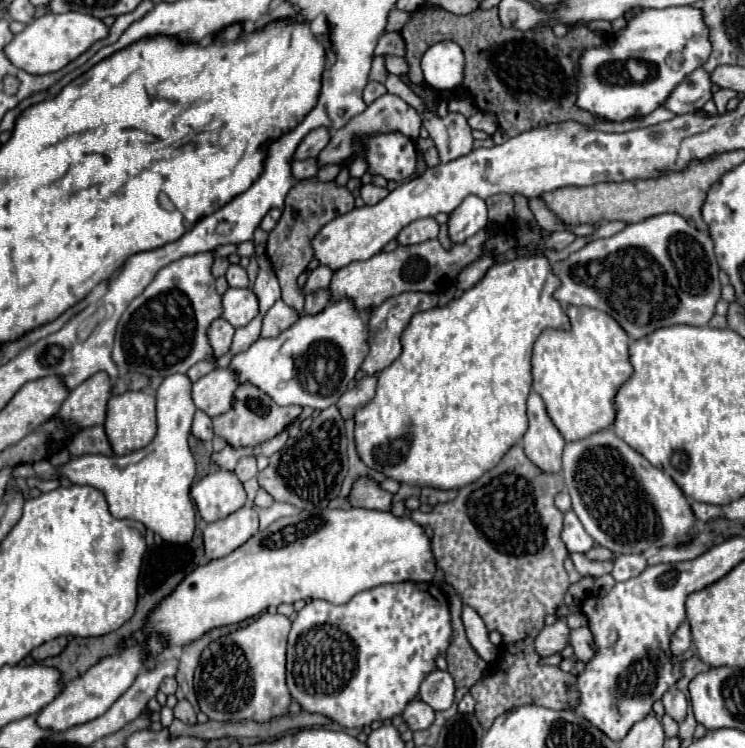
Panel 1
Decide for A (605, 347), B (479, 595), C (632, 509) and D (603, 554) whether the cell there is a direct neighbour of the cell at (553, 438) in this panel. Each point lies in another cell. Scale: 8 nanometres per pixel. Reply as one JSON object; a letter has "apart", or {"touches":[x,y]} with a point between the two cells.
{"A":{"touches":[548,414]},"B":{"touches":[534,463]},"C":{"touches":[561,456]},"D":"apart"}

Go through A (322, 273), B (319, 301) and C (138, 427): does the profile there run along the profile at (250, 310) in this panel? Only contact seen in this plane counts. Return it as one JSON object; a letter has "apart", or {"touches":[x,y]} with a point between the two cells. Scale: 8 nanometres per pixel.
{"A":"apart","B":"apart","C":"apart"}

